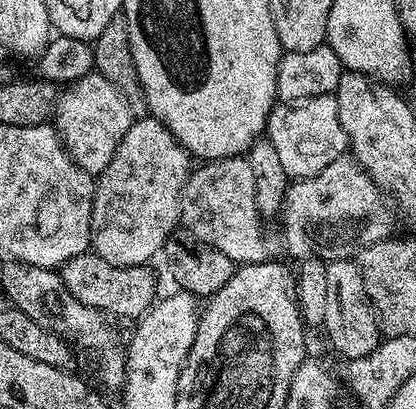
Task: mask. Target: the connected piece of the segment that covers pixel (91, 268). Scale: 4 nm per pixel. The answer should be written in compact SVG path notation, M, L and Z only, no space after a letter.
M86 252L64 264L59 270L66 288L79 302L105 314L137 320L148 311L156 301L155 278L151 268L146 265L119 267L106 262L94 252Z

